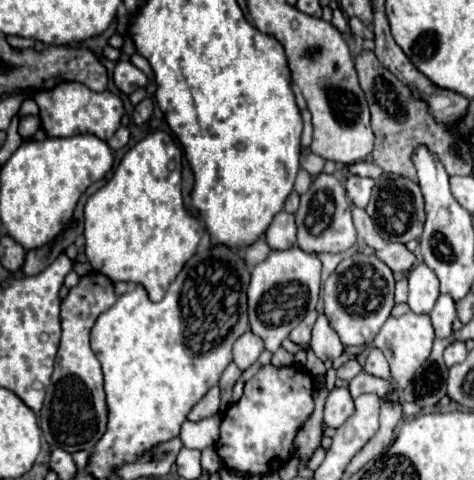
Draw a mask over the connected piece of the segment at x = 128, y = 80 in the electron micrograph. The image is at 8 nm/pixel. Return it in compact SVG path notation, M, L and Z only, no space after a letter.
M118 61L114 69L114 85L122 93L130 95L136 89L146 87L146 75L138 67L134 67L130 61Z

